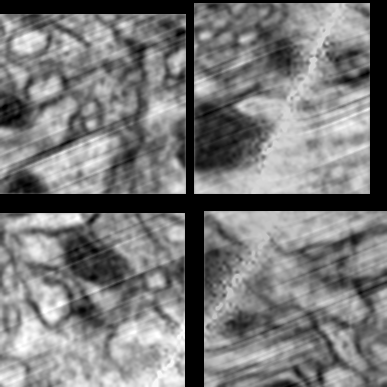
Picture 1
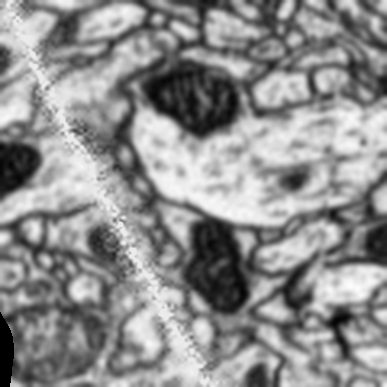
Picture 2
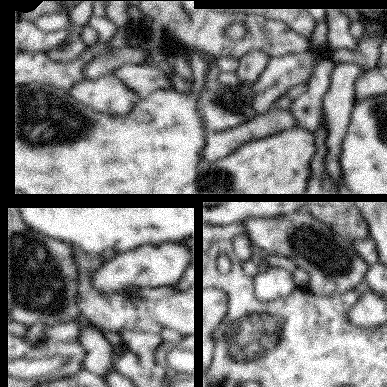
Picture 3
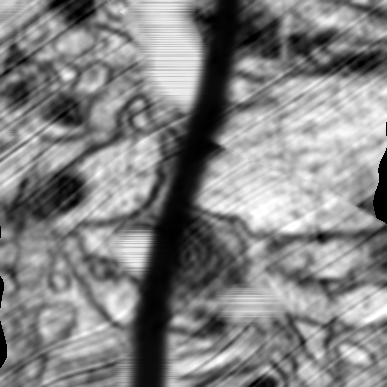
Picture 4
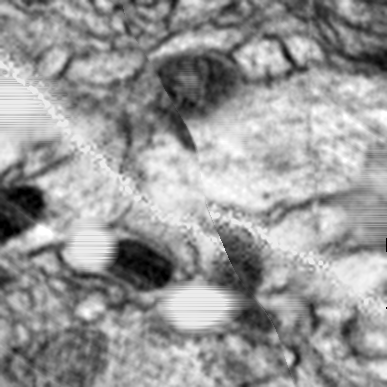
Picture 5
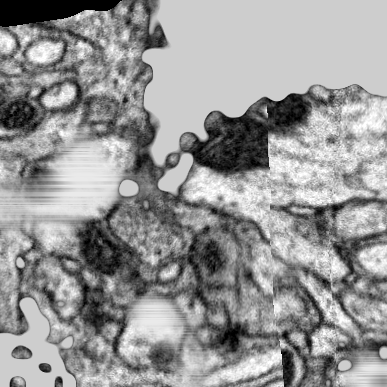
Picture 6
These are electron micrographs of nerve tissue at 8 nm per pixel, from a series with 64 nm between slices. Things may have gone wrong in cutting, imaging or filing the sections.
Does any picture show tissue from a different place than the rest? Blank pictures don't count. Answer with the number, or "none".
none

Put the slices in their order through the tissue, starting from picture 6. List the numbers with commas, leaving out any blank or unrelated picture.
6, 1, 4, 3, 5, 2

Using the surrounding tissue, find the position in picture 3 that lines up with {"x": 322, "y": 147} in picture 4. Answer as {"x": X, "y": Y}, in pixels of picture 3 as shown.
{"x": 185, "y": 166}

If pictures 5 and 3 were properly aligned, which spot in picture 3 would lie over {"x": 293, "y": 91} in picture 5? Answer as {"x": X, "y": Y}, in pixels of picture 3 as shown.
{"x": 137, "y": 121}

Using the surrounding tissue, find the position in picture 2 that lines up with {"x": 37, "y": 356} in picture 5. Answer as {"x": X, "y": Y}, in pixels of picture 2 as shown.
{"x": 25, "y": 330}

